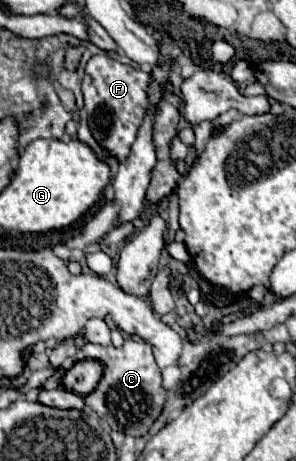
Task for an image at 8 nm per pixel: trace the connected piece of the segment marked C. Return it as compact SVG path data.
M127 338L125 344L121 348L115 346L97 346L91 342L85 342L77 354L73 358L67 358L51 378L47 378L47 382L43 384L47 390L49 388L63 388L61 380L65 376L65 372L69 370L71 362L77 360L99 360L103 364L103 378L97 384L97 388L83 396L83 402L87 406L91 406L107 424L111 430L129 434L129 436L143 436L153 420L161 414L163 410L163 402L165 402L165 392L161 388L161 372L155 364L153 352L151 352L151 344L147 344L145 340L139 338Z

